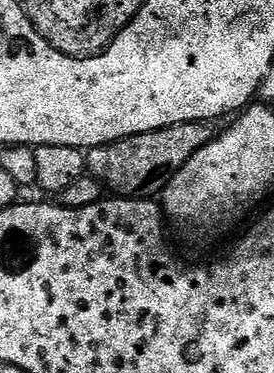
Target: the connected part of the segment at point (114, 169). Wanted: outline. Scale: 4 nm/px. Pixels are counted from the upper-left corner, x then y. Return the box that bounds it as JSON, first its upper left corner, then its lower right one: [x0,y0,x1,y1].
[86,122,216,197]

